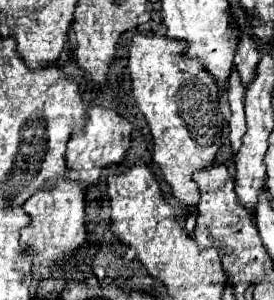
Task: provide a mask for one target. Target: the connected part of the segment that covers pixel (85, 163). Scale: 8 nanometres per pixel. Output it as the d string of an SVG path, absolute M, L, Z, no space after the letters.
M90 104L88 106L88 118L82 128L78 128L72 138L68 140L68 150L66 150L66 162L70 170L70 178L82 182L84 186L96 184L100 178L100 172L108 164L118 164L124 160L124 154L130 146L130 134L132 134L132 124L126 116L104 108L102 104Z

